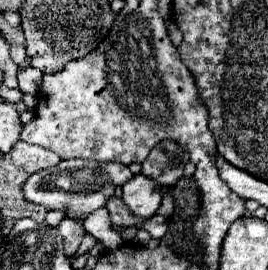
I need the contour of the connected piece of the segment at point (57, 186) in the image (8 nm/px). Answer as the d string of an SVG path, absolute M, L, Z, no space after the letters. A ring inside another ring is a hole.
M64 160L54 168L46 168L32 174L24 182L22 194L26 200L34 204L46 206L48 210L62 210L66 218L84 222L84 218L90 212L106 204L106 198L114 194L114 186L122 186L134 176L124 164L106 164L102 168L98 162L92 162L92 160ZM102 168L106 168L106 172ZM102 180L104 180L104 194L102 194Z

